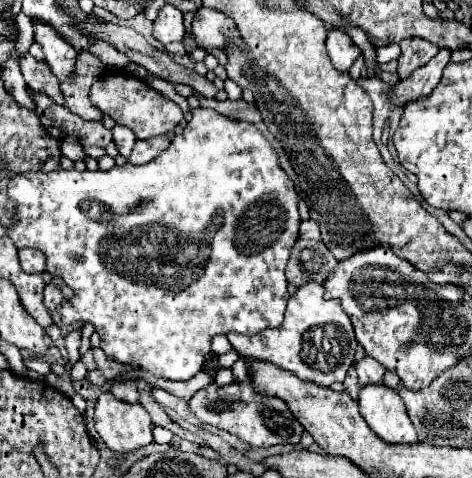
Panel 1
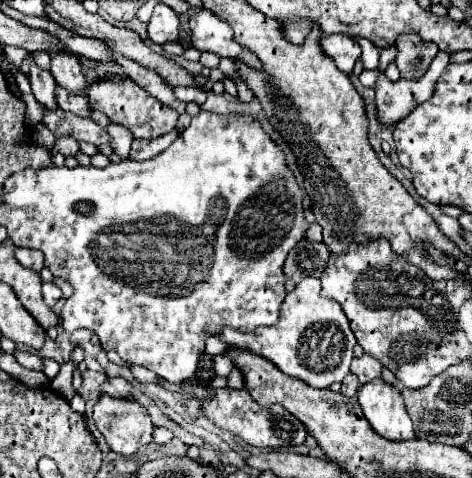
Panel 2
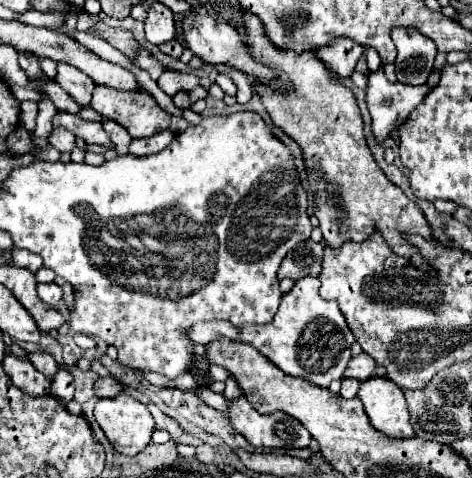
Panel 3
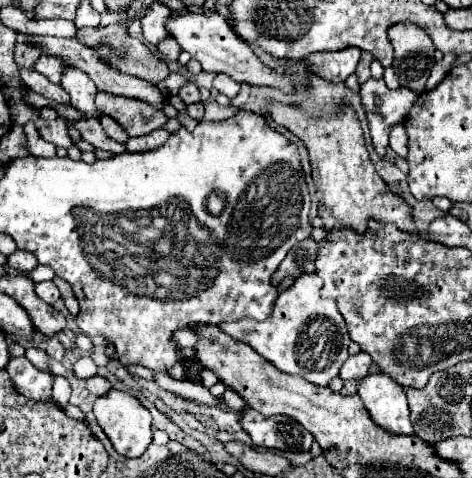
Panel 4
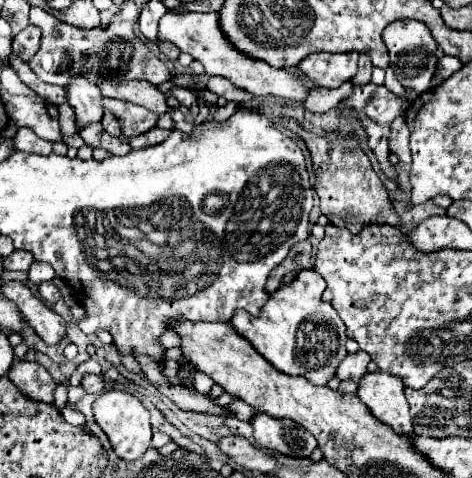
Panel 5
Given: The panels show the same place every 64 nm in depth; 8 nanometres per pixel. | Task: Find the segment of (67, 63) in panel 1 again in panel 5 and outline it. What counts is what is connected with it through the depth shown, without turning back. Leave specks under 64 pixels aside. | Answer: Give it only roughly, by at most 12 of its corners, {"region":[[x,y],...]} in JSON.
{"region":[[74,76],[68,102],[76,112],[76,130],[100,122],[104,106],[96,84]]}

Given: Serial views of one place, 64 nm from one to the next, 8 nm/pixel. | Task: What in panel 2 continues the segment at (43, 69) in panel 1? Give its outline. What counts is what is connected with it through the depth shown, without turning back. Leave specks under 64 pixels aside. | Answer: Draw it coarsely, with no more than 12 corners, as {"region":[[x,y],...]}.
{"region":[[30,54],[22,72],[46,110],[58,108],[52,74],[38,68]]}

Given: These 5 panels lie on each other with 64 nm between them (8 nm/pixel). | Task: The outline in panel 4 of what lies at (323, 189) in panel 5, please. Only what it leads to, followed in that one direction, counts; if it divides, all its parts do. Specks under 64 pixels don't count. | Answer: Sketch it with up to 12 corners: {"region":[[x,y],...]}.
{"region":[[350,108],[270,116],[310,152],[326,232],[368,220],[416,232],[408,204],[374,170]]}

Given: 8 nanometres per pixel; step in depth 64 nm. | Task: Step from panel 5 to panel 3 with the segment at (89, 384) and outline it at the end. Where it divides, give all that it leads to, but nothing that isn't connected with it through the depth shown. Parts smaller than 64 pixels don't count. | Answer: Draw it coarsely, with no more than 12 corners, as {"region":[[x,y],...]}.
{"region":[[98,378],[94,394],[112,398],[122,392],[122,386],[112,378]]}

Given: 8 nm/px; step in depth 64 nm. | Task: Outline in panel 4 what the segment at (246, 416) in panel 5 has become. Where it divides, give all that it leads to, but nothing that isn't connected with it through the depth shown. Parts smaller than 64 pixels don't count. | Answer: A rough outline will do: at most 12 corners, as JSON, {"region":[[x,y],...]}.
{"region":[[226,390],[222,396],[226,406],[242,414],[246,402],[234,392]]}

